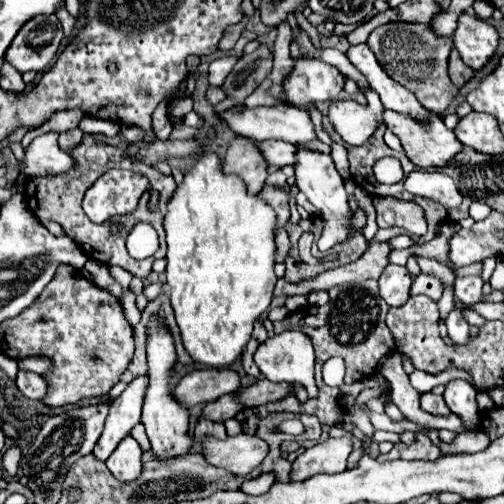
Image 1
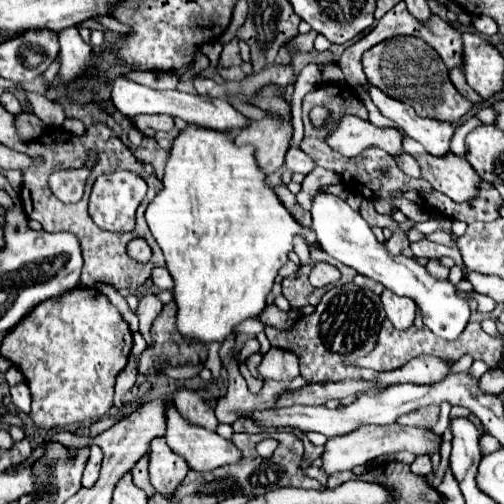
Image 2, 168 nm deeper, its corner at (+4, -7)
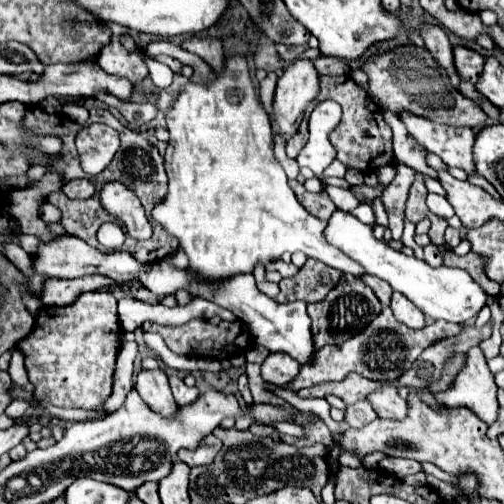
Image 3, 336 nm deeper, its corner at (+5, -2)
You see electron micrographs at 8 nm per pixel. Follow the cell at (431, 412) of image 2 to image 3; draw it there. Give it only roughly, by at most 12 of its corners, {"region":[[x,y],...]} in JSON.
{"region":[[385,385],[367,395],[383,419],[403,419],[407,403],[397,387]]}

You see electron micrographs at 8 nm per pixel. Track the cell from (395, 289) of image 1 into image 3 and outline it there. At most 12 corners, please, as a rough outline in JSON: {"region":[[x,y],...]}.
{"region":[[393,293],[391,309],[411,329],[425,327],[425,315],[405,295]]}

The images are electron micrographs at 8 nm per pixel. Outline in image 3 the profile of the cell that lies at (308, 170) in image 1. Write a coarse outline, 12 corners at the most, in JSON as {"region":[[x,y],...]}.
{"region":[[345,211],[331,245],[427,317],[465,323],[487,293],[459,267],[431,267]]}

